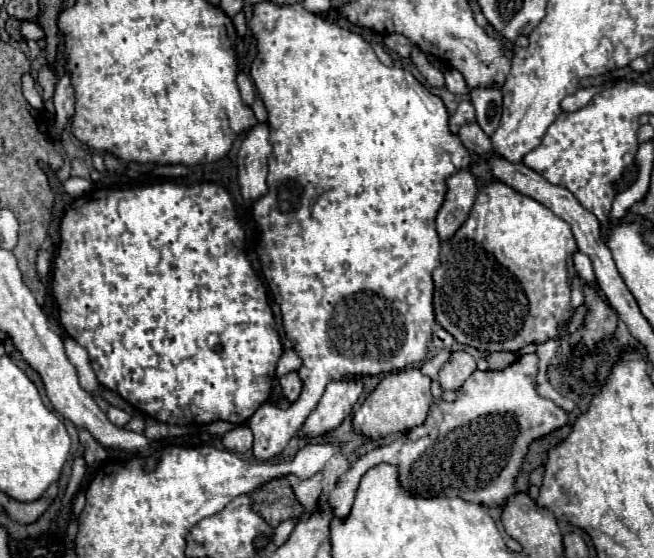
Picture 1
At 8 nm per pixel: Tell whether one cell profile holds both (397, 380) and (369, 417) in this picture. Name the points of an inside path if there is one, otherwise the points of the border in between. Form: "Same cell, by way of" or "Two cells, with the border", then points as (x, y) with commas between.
Same cell, by way of (386, 400)

